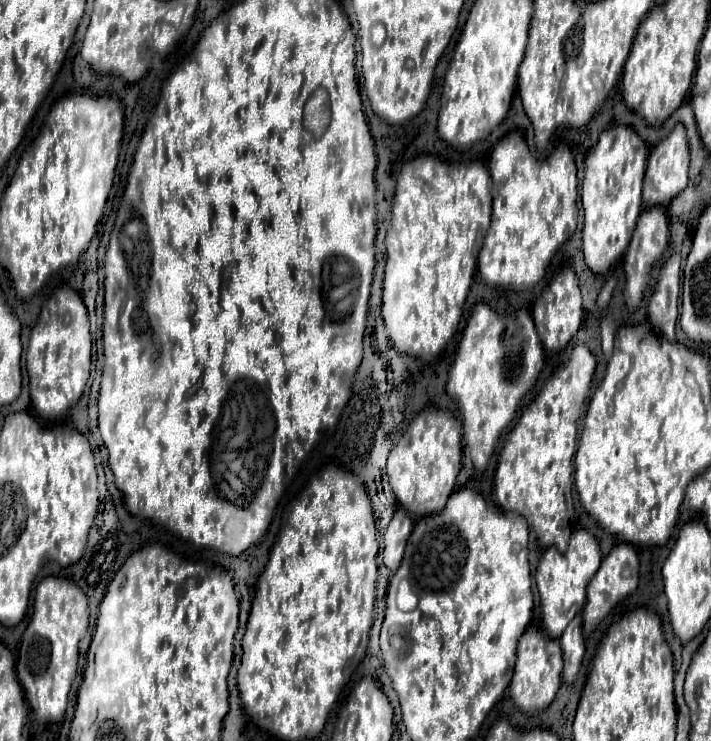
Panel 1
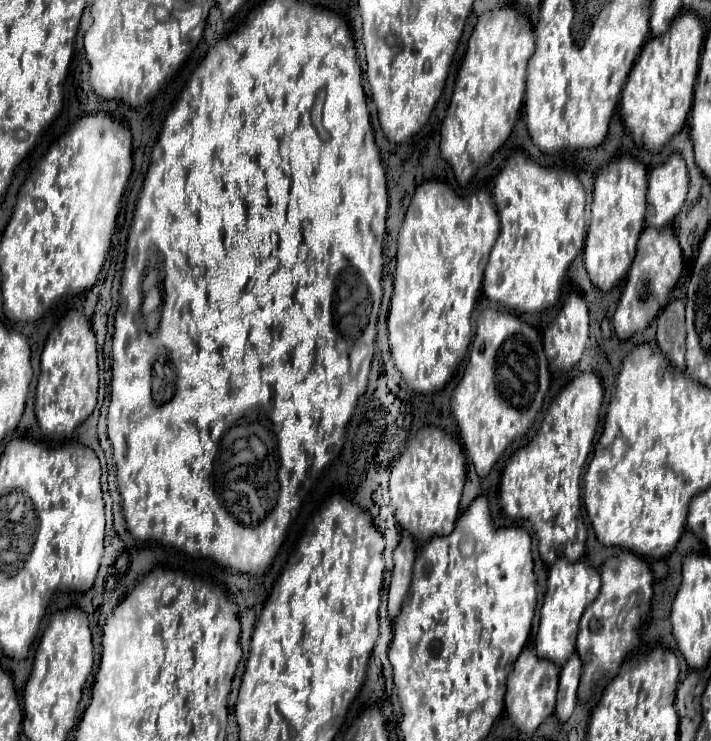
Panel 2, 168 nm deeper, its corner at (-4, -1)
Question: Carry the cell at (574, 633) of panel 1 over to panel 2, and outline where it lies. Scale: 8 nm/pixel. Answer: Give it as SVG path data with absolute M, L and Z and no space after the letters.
M573 654L565 668L561 668L561 680L559 680L559 694L557 694L557 706L555 706L555 716L559 718L561 724L565 724L575 708L577 702L577 686L581 678L581 660L577 654Z

